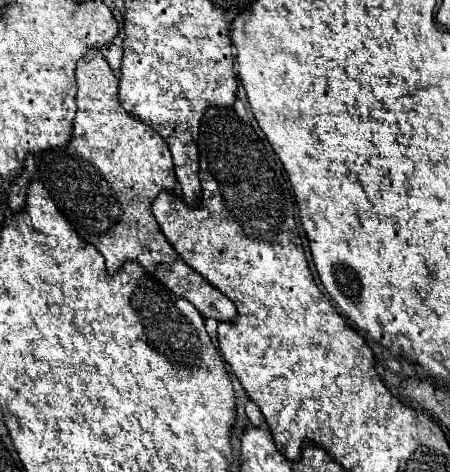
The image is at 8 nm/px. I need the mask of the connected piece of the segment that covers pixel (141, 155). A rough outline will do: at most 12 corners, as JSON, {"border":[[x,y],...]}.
{"border":[[98,48],[76,66],[70,144],[40,180],[106,268],[142,264],[202,316],[236,306],[172,248],[150,204],[168,144],[118,104]]}

